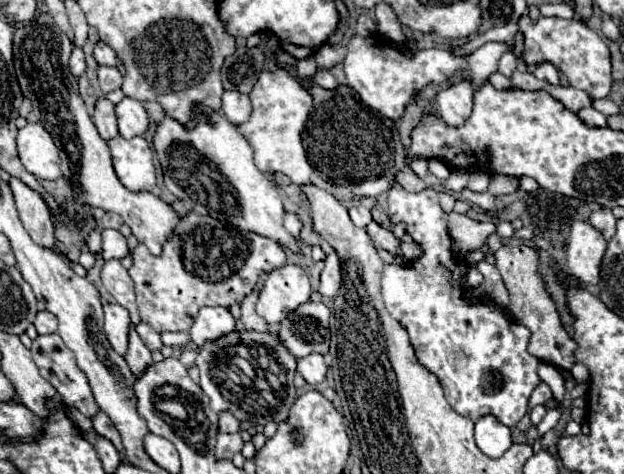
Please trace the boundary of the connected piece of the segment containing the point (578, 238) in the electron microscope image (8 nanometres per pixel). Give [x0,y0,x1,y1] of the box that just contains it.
[566,222,606,284]

